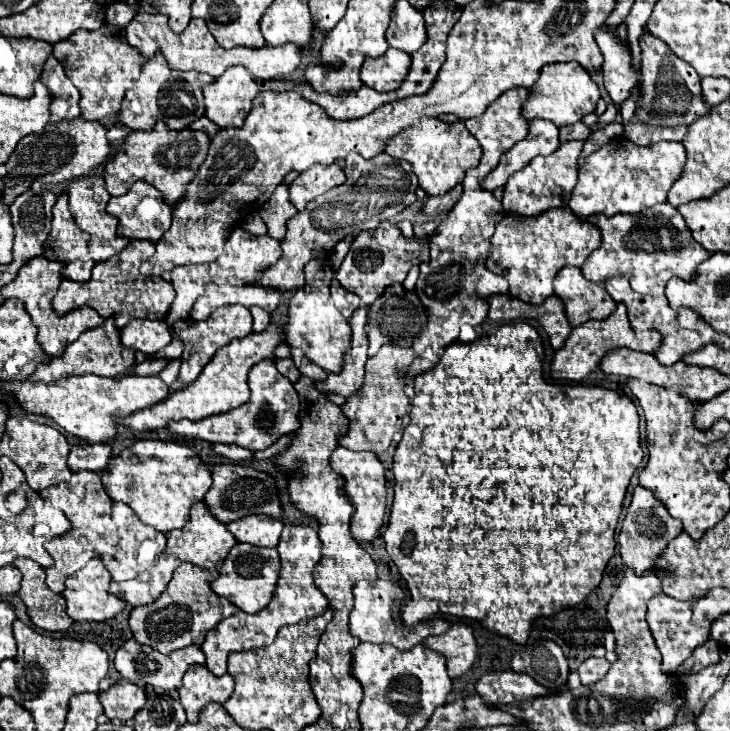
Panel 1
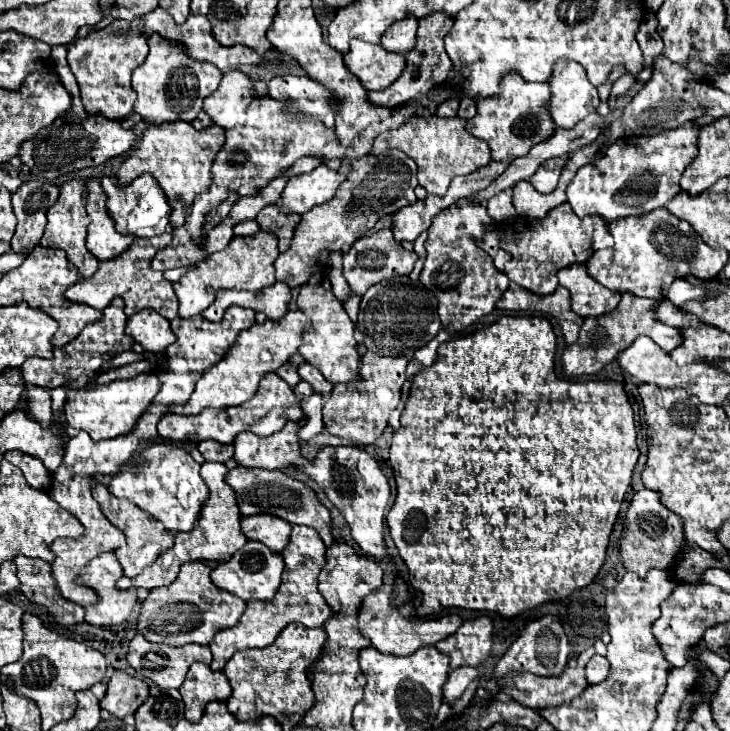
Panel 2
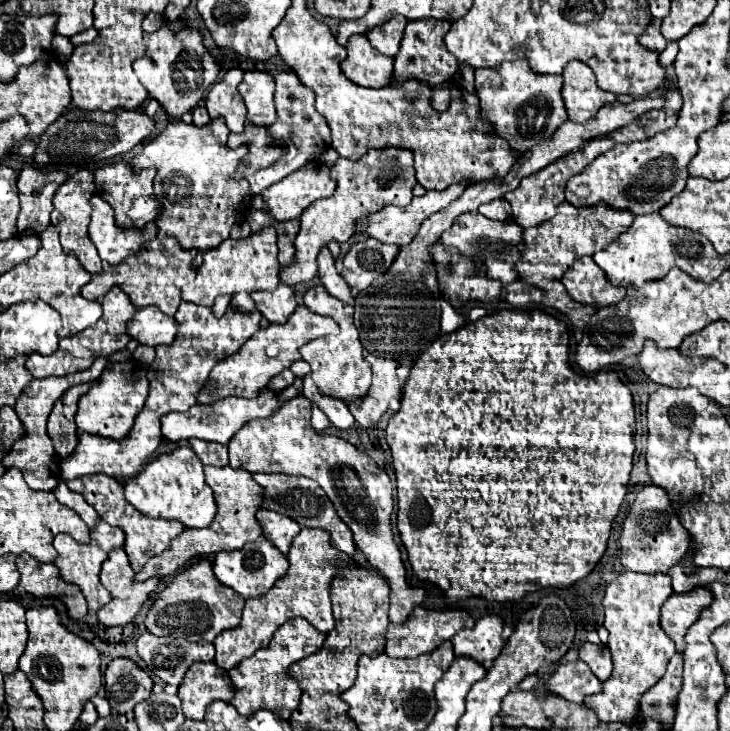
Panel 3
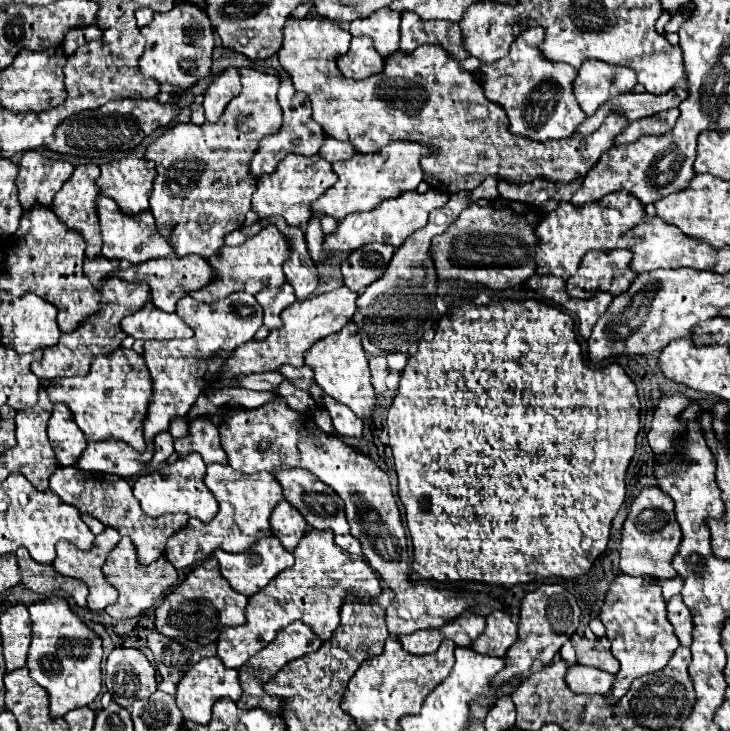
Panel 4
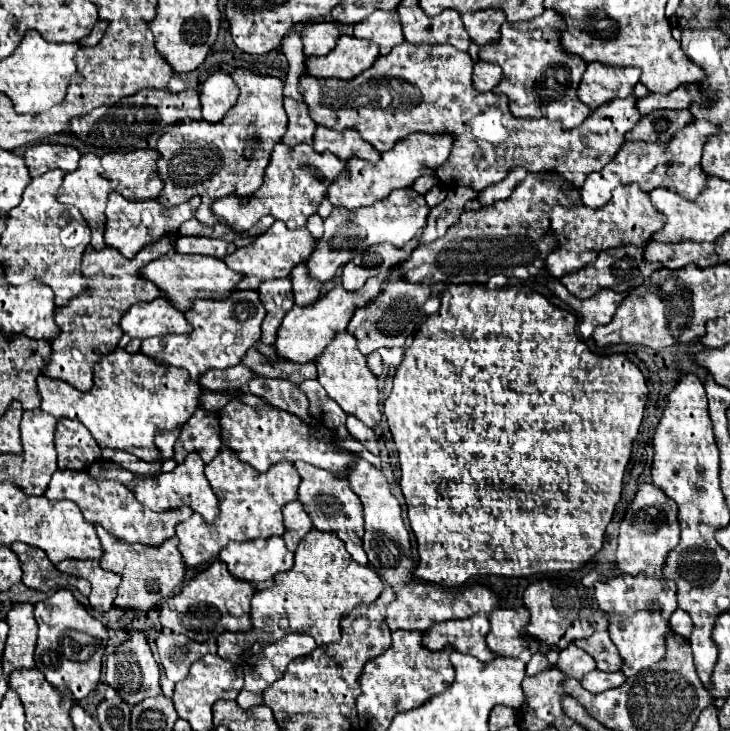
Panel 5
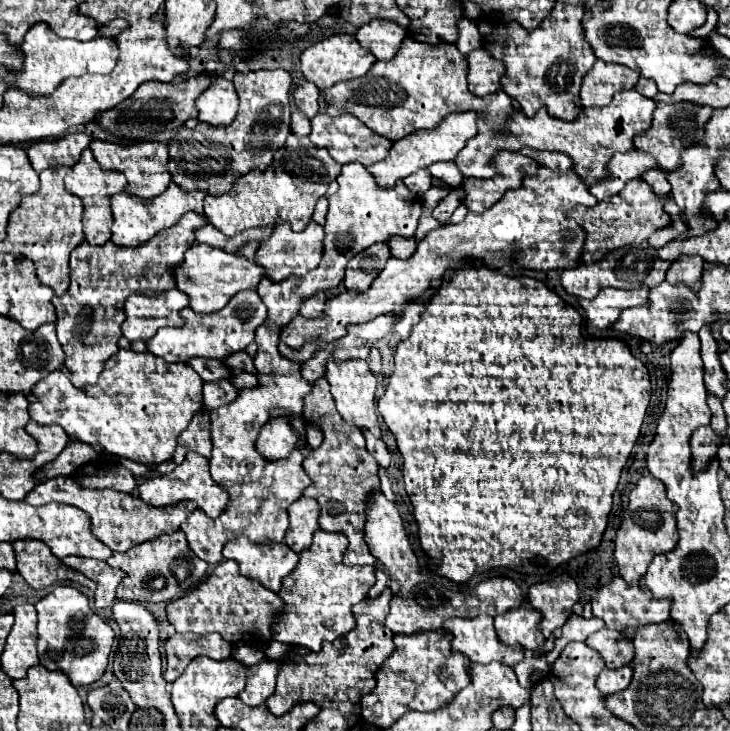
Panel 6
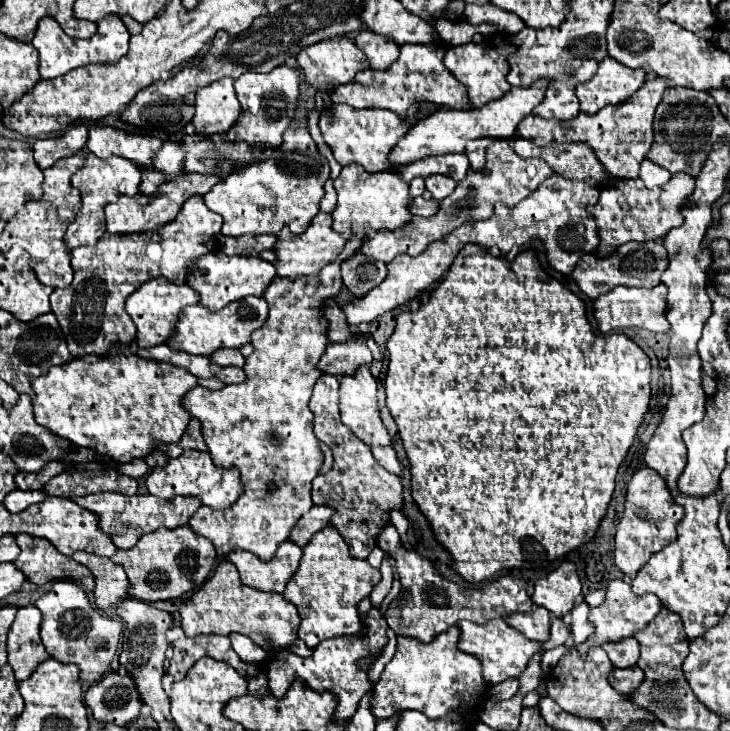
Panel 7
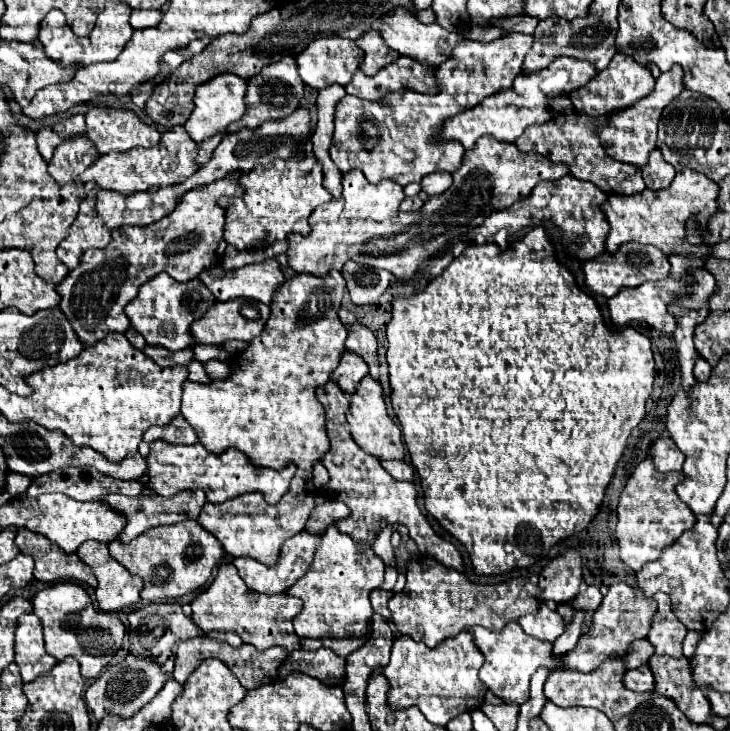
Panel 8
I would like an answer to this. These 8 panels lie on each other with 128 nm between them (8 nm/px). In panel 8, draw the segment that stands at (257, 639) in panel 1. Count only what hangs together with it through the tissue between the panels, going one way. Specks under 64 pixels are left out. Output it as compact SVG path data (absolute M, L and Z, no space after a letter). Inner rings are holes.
M336 526L326 528L320 536L320 544L316 546L316 556L312 560L312 568L308 568L308 572L296 584L292 584L292 588L288 588L290 596L296 596L304 602L302 612L294 620L296 634L300 638L318 638L318 640L322 640L322 638L350 638L350 636L366 634L368 620L374 614L368 596L382 582L384 582L384 562L372 552L372 548L368 548L366 552L358 552L358 546L350 536L338 532Z

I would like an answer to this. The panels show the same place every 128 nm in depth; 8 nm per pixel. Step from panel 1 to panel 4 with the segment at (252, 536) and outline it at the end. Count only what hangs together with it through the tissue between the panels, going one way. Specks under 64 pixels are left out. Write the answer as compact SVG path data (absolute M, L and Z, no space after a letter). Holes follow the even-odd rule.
M282 500L272 510L270 530L280 540L280 544L288 552L292 552L296 548L296 544L300 542L300 538L304 536L304 532L308 530L308 524L304 522L304 518L300 516L300 512L296 508L292 508L288 502Z

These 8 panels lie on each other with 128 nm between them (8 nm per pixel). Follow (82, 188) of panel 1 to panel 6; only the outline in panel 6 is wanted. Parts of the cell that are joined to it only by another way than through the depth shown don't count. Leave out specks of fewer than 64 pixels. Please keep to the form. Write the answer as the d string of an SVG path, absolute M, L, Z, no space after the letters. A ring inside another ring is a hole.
M174 182L168 186L166 192L162 192L160 196L154 196L154 198L136 198L132 194L126 194L126 192L120 192L116 196L110 198L110 204L112 204L112 216L114 216L114 226L112 226L112 242L116 246L140 246L144 244L146 240L150 240L154 234L174 226L186 212L196 212L200 214L202 212L202 204L204 204L204 192L198 190L198 192L188 192L184 194Z

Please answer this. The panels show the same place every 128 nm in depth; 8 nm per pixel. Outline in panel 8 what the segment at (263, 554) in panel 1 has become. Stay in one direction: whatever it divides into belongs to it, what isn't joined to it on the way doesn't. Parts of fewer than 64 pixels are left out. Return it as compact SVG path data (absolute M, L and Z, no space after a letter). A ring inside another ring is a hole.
M300 532L300 534L292 536L292 540L286 540L286 542L284 542L284 548L280 550L280 560L278 560L272 568L256 562L256 560L252 560L252 558L244 558L244 556L242 556L242 558L234 558L232 564L236 566L240 578L246 582L246 586L248 586L250 590L256 590L256 592L260 592L260 594L282 594L282 592L286 592L300 576L306 574L306 570L308 570L310 564L312 564L314 550L316 550L318 542L320 542L320 536L312 536L312 534L308 534L308 532Z

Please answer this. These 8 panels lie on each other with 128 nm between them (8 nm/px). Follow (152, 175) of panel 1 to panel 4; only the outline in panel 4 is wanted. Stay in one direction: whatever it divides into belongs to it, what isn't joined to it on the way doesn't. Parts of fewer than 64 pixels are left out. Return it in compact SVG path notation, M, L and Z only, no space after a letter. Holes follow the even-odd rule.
M242 68L240 76L242 76L242 90L226 106L218 122L206 122L200 126L192 122L176 124L162 136L158 136L144 154L146 160L152 160L156 164L156 172L158 172L154 178L154 192L150 196L150 210L156 218L156 226L160 228L160 234L168 238L168 242L172 244L178 256L198 254L198 256L210 258L216 250L224 246L226 234L242 228L246 214L252 208L250 200L256 190L256 182L248 172L248 162L258 148L260 136L268 136L280 130L282 112L280 112L280 106L276 104L280 78L252 68ZM238 116L246 118L246 124L242 128L236 128Z

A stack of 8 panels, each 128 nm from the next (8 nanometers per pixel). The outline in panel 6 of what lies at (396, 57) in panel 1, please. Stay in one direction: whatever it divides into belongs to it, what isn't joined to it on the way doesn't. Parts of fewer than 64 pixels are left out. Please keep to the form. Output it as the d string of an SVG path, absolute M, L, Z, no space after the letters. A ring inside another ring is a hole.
M334 34L322 42L316 42L312 44L310 48L306 48L300 56L300 62L302 62L302 72L304 76L314 82L320 90L324 88L330 88L332 84L340 82L340 80L352 80L352 78L360 78L364 76L370 66L374 64L374 56L372 52L368 52L366 48L362 48L358 44L358 40L350 34Z

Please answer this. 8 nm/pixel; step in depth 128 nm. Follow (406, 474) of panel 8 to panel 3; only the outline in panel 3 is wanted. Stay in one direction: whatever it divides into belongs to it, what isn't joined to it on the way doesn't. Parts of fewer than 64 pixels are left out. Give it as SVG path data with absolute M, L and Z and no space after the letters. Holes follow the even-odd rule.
M306 374L302 380L304 380L302 394L304 394L310 402L318 404L318 408L328 416L328 420L330 420L338 430L348 430L348 428L354 426L354 418L352 418L350 410L346 408L346 404L344 404L342 400L336 400L334 396L328 396L328 394L320 392L320 390L316 388L316 384L314 384L314 380L312 380L310 374Z

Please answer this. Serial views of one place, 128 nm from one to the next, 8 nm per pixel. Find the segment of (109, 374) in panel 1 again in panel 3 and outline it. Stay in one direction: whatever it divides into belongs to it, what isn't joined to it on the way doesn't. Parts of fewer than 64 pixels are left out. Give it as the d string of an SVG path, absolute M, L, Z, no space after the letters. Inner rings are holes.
M112 288L102 300L102 308L104 308L104 314L96 322L96 326L86 328L84 332L80 332L72 338L62 338L60 346L54 354L50 354L50 356L28 354L28 360L26 360L28 372L32 372L34 378L68 376L68 374L74 374L80 370L88 370L98 356L108 356L108 354L114 354L118 350L124 350L126 344L130 342L130 336L126 332L126 322L136 314L134 304L128 300L128 296L124 296L124 292L120 288Z

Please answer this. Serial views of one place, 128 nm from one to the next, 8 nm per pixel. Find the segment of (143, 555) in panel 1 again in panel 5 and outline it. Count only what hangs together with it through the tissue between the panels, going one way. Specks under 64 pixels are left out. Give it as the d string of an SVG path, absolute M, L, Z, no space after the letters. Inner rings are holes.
M56 470L52 476L52 484L46 490L48 500L72 500L80 506L84 518L90 524L104 526L110 534L128 540L130 544L140 542L144 546L160 546L168 538L174 536L174 528L180 520L191 516L191 509L168 510L168 512L150 512L142 504L138 504L136 496L130 488L114 480L92 480L86 470Z

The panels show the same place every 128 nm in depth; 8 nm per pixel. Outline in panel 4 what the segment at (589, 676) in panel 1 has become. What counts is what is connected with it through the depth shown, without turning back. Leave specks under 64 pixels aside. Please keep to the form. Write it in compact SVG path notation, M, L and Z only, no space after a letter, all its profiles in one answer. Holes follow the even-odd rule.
M580 638L580 642L574 642L574 650L576 650L578 664L594 666L594 668L600 668L610 674L618 672L618 662L612 656L610 644L606 638L598 638L598 640Z

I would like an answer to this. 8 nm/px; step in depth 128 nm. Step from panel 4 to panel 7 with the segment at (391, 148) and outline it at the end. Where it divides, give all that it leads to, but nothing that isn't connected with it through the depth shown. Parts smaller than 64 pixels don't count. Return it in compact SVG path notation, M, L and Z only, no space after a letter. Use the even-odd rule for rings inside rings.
M540 80L530 88L510 88L510 92L506 92L500 100L492 100L484 108L472 108L464 112L436 110L436 114L426 116L424 120L418 120L400 140L400 144L392 148L392 164L400 168L400 164L412 164L428 156L458 154L458 152L464 152L464 146L468 140L476 140L476 138L512 138L520 120L524 120L542 102L546 86L548 82Z

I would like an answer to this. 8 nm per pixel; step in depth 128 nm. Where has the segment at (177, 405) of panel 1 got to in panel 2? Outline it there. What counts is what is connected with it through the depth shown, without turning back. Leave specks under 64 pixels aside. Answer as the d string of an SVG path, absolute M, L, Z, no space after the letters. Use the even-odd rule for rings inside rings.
M292 310L280 320L268 318L262 324L254 324L252 328L248 328L248 332L242 332L240 338L236 338L236 344L232 344L232 352L228 352L228 356L224 356L220 364L214 364L214 368L208 368L208 372L204 372L204 376L196 384L196 390L188 398L188 404L174 408L174 412L200 414L204 408L230 408L244 404L256 394L258 382L264 378L266 372L278 370L294 352L298 352L304 328L308 330L310 324L302 322L300 310Z

